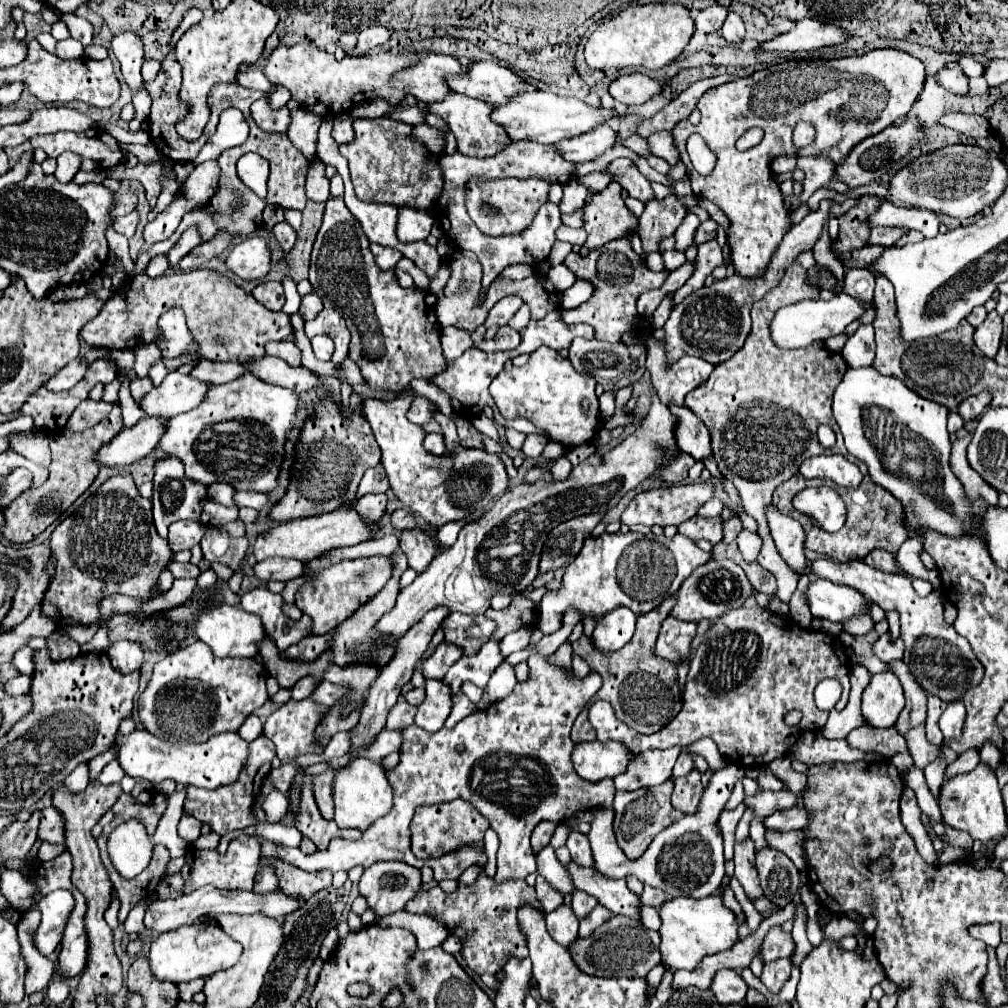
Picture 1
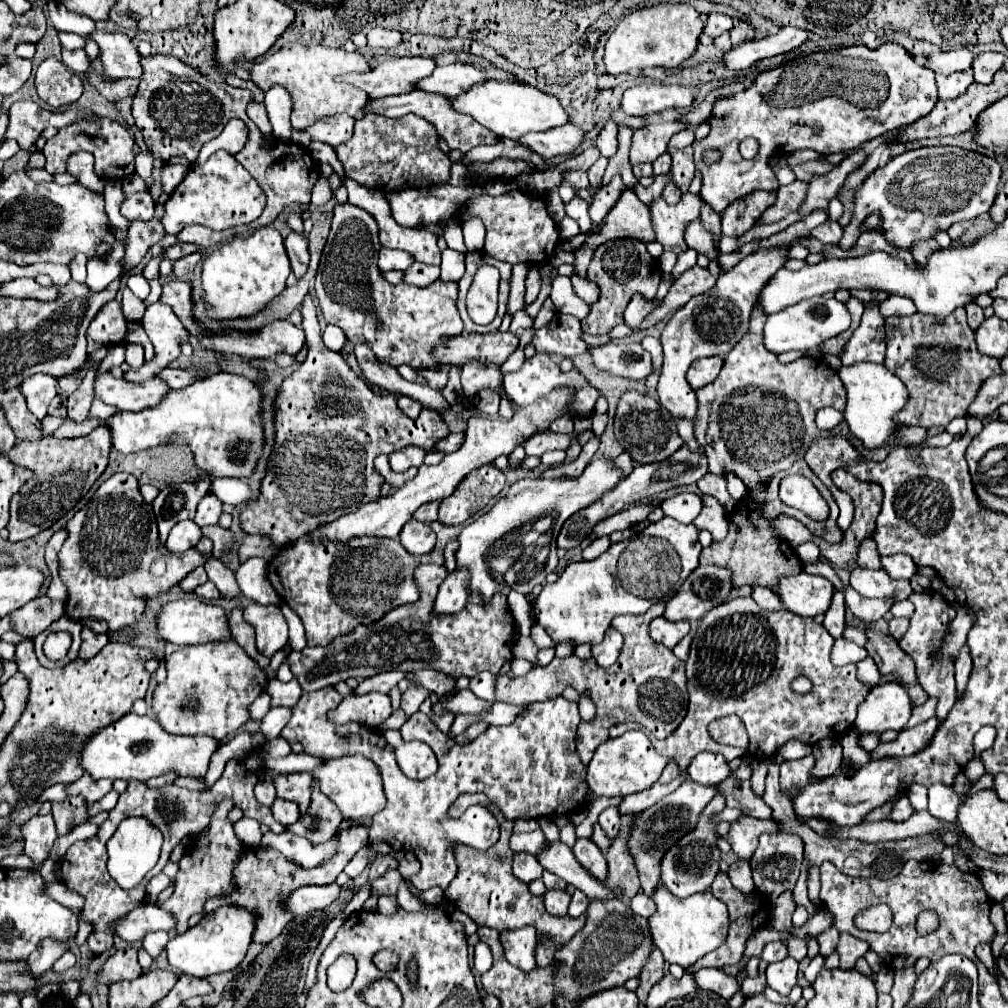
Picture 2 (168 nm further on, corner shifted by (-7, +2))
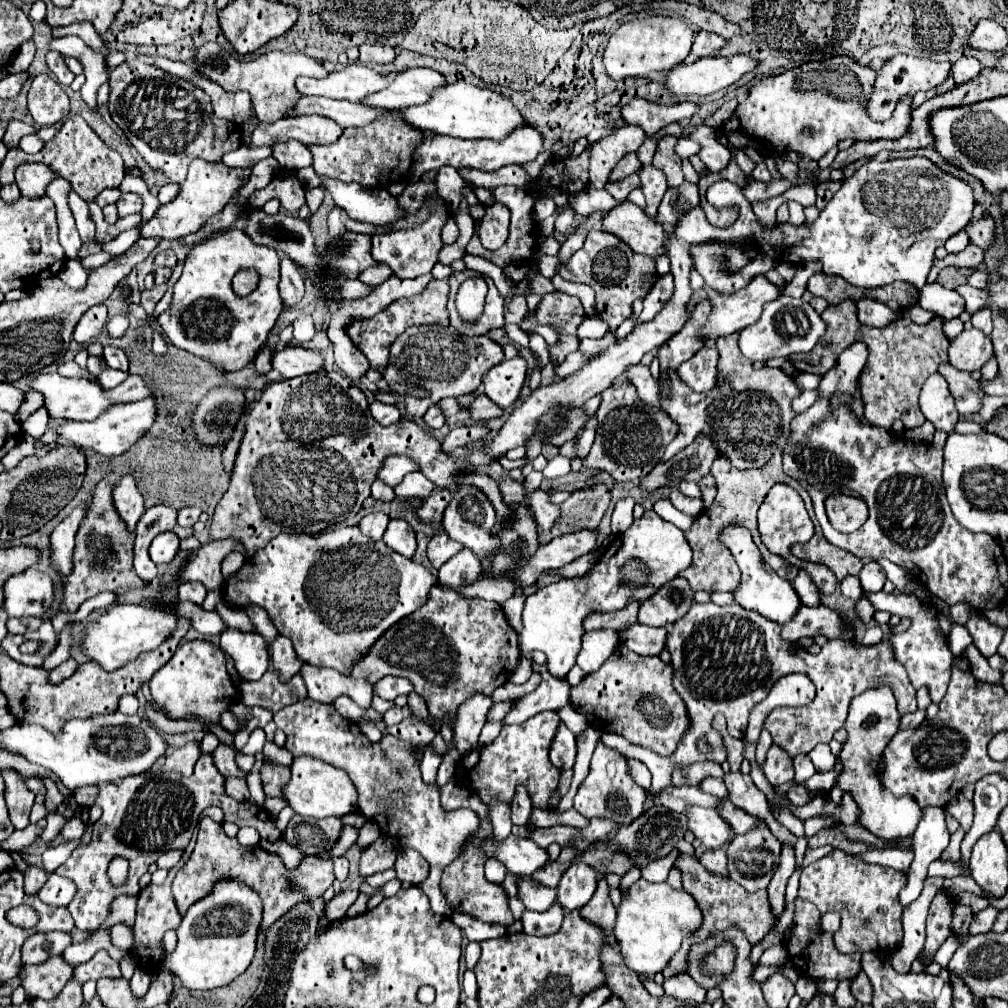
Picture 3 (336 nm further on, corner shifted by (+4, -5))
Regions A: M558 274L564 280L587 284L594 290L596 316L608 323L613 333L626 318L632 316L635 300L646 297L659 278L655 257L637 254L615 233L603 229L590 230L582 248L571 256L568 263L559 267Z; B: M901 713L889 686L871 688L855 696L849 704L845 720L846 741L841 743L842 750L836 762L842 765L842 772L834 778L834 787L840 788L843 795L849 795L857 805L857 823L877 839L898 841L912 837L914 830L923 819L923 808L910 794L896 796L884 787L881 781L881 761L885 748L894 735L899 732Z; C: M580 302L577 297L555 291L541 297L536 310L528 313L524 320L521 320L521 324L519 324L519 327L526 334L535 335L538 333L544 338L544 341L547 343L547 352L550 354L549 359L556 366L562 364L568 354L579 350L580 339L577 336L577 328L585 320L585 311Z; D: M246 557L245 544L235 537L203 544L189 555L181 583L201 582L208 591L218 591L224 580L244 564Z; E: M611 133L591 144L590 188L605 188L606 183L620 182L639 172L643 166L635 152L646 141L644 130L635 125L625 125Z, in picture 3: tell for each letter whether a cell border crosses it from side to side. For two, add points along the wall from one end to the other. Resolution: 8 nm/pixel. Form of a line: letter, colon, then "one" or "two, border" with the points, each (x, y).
A: one
B: one
C: two, border (535, 333), (538, 325), (551, 327), (557, 334), (557, 342), (547, 345)
D: two, border (245, 558), (237, 551), (232, 551), (220, 563), (220, 573), (224, 579)
E: two, border (634, 153), (626, 153), (611, 168), (607, 175), (607, 182)

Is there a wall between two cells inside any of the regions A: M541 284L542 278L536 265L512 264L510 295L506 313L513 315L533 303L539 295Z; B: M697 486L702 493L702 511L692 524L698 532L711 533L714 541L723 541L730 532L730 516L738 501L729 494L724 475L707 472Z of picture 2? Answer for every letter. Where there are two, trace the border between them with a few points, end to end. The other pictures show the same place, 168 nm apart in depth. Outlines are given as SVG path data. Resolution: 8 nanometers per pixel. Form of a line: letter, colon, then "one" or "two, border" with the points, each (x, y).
A: two, border (530, 266), (524, 278), (526, 305)
B: two, border (702, 494), (712, 496), (730, 515)

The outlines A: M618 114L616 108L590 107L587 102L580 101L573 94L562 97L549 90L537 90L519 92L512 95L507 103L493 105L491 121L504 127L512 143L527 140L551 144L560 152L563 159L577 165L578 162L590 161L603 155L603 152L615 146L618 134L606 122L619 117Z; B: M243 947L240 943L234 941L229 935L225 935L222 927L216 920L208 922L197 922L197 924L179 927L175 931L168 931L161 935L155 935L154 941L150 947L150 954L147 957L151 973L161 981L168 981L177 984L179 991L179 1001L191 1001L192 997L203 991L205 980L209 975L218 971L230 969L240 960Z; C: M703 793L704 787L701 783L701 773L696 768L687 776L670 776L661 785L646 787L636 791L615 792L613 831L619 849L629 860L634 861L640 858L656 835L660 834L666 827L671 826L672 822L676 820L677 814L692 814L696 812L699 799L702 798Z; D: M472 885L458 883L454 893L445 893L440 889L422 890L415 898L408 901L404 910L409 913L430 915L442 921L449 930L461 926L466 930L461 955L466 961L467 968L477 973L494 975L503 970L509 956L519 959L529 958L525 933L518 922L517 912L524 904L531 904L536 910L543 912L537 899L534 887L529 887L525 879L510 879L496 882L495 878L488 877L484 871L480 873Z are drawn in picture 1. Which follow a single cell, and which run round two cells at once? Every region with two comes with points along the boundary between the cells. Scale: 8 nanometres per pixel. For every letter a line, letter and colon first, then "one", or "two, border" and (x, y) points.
A: two, border (605, 122), (601, 122), (585, 133), (580, 133), (570, 138), (562, 138), (552, 145)
B: two, border (205, 979), (199, 977), (177, 984)
C: two, border (669, 779), (672, 781), (670, 802), (677, 813)
D: one

